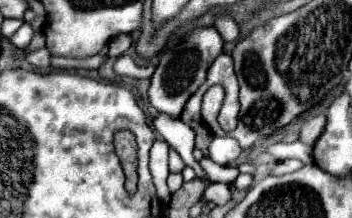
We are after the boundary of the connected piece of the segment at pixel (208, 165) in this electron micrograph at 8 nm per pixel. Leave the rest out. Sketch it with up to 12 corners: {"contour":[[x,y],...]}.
{"contour":[[204,157],[199,163],[210,182],[233,184],[237,167]]}

